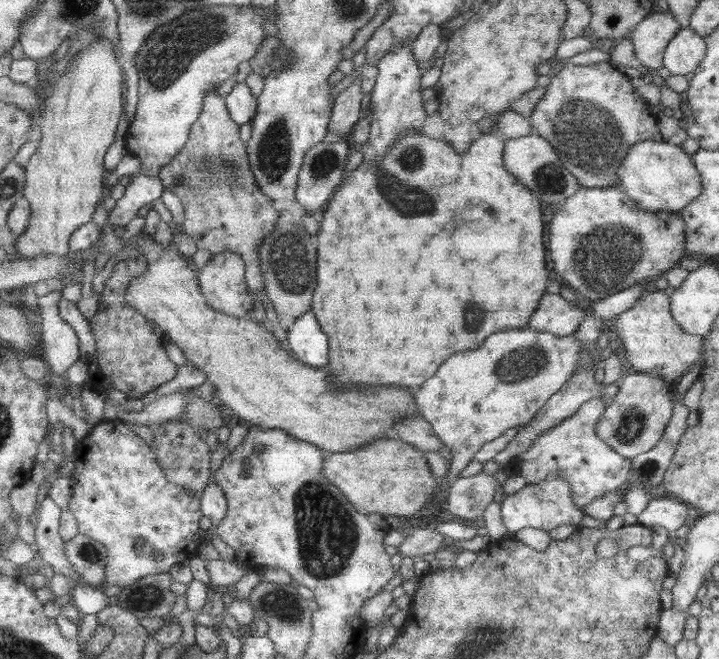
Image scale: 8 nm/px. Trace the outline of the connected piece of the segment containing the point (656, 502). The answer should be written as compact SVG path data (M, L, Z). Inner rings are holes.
M674 497L660 499L651 498L646 508L637 516L638 523L646 528L664 526L671 533L684 525L687 517L694 515L687 504L679 502Z

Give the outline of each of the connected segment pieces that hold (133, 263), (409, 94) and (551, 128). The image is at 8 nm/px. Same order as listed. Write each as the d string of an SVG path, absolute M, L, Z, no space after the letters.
M137 254L119 261L105 282L99 308L89 321L96 338L96 351L86 359L87 382L95 385L96 391L106 392L106 389L114 388L130 399L140 399L157 386L174 379L179 370L179 366L168 359L165 348L152 330L152 322L124 300L130 279L144 273L146 267L146 260Z
M408 43L394 45L394 50L382 56L377 64L378 75L372 89L370 110L370 131L368 141L362 147L364 160L379 162L394 143L406 131L422 131L422 125L427 118L420 90L422 72L418 67L413 50Z
M565 61L560 72L551 74L550 83L545 88L544 96L532 110L530 127L534 134L542 136L554 148L561 164L582 187L618 186L615 172L628 149L644 140L663 141L655 115L647 109L646 101L632 87L630 78L613 67L610 61L585 66Z

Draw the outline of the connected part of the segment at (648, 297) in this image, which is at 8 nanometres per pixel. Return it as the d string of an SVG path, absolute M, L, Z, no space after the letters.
M664 291L646 292L630 310L622 312L614 322L615 339L626 352L623 363L630 371L659 377L669 385L680 381L703 354L703 337L684 332L670 312L670 298Z

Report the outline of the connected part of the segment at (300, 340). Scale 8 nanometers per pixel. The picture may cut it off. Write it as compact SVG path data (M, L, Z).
M308 311L295 320L287 330L287 340L298 361L313 367L328 364L328 338L312 312Z

